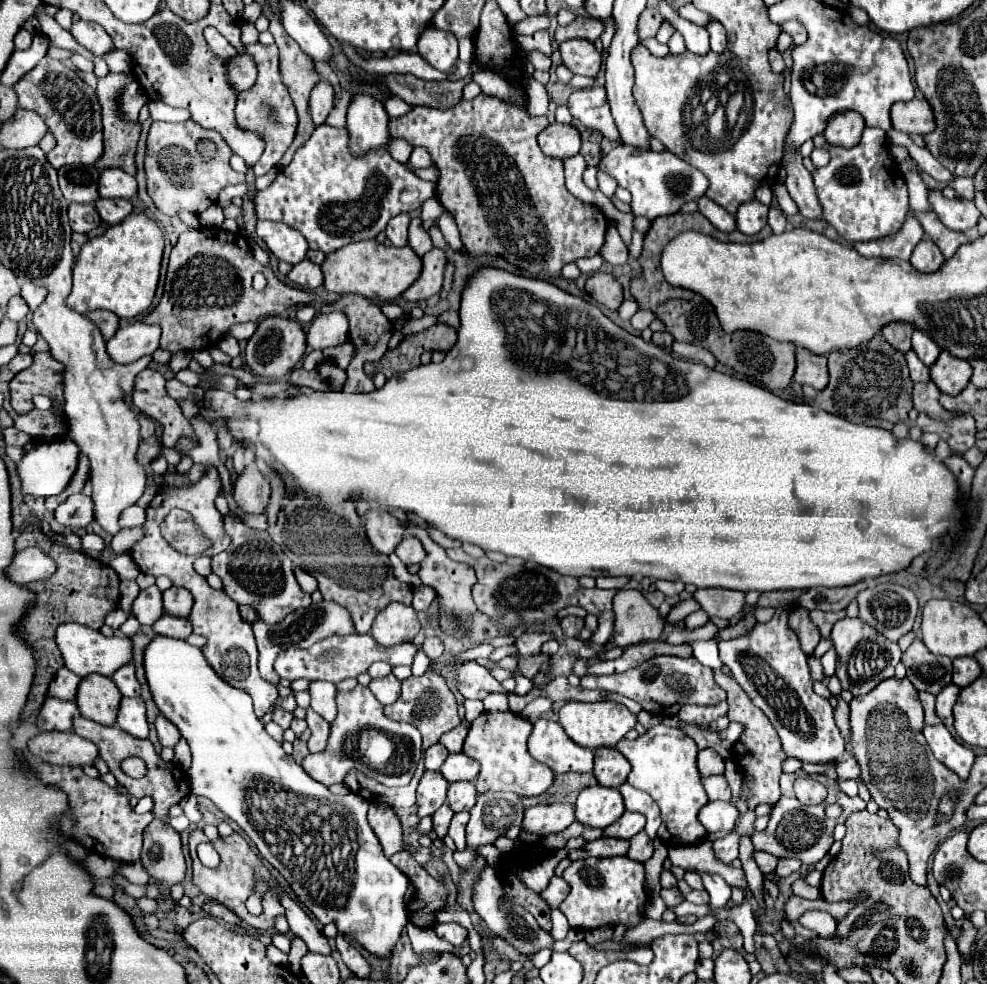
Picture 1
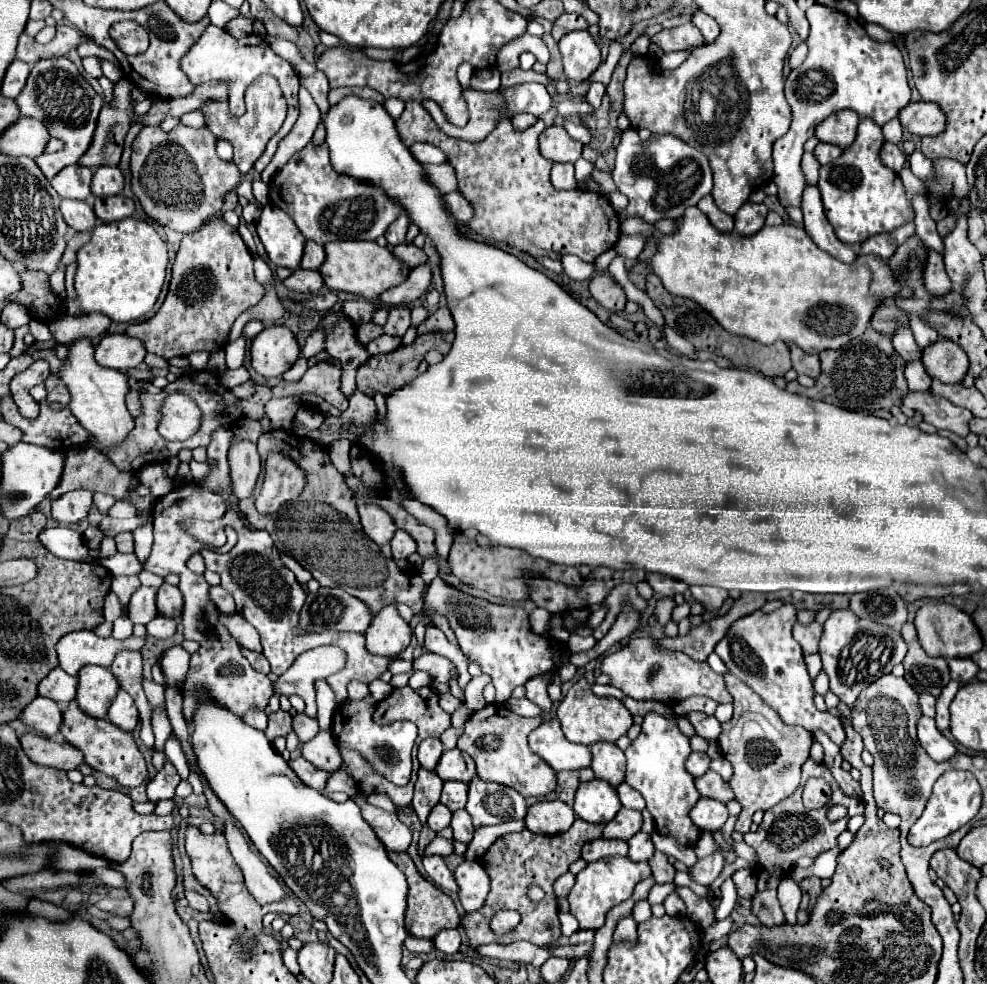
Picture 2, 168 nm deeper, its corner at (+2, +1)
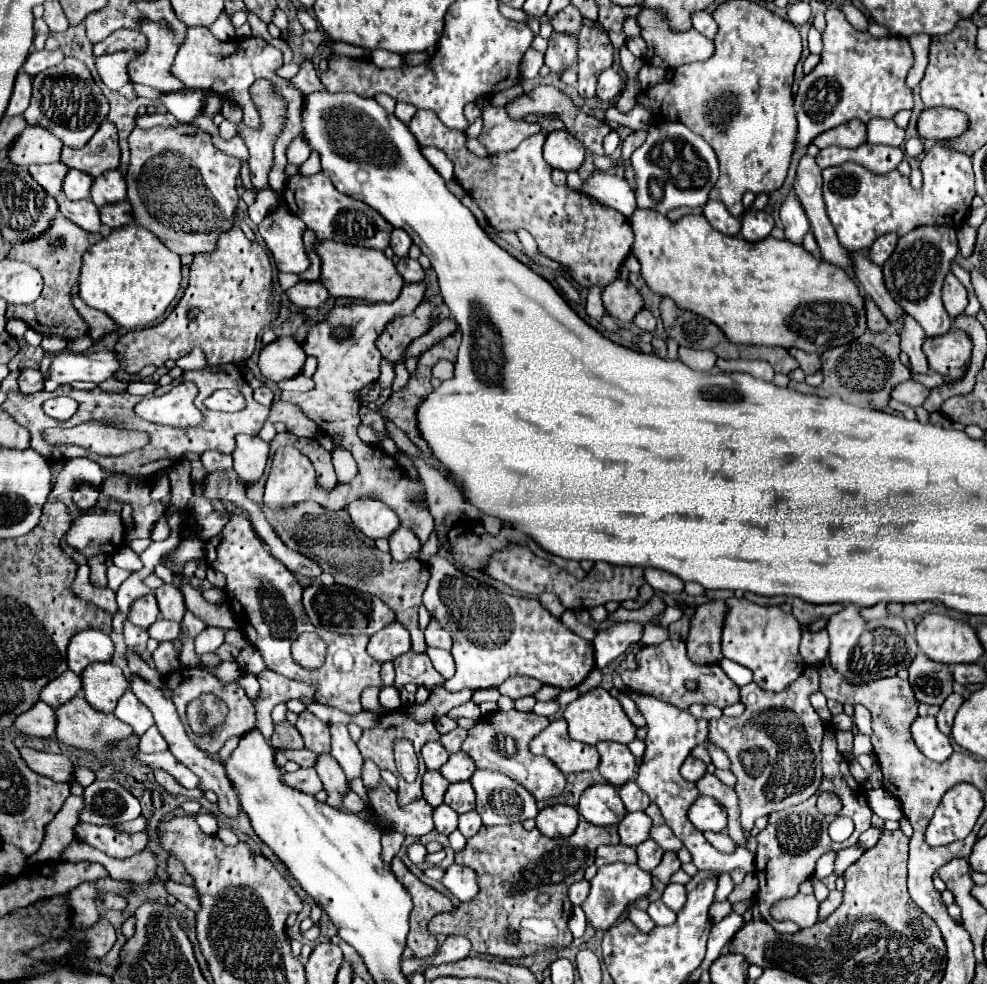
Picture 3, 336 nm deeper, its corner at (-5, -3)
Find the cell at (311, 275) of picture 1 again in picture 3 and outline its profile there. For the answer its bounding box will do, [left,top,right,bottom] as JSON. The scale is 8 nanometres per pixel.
[286,280,330,308]

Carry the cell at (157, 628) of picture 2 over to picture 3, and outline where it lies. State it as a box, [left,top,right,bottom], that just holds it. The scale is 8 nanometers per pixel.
[148,618,180,642]

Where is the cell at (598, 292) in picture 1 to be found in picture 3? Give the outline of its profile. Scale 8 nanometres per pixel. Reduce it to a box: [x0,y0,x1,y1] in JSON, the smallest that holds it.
[602,280,642,322]

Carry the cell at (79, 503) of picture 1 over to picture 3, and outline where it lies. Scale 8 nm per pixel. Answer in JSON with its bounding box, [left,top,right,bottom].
[72,482,100,512]

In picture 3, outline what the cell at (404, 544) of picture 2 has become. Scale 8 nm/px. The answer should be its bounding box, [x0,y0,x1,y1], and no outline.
[388,526,422,562]

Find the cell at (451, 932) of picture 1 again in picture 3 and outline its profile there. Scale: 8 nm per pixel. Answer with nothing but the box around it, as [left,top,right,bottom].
[430,936,470,964]

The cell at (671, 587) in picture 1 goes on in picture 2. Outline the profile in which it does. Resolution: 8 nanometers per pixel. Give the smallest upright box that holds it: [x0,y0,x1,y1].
[645,572,689,596]

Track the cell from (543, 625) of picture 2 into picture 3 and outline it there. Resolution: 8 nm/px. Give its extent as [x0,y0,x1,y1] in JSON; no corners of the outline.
[538,594,566,618]

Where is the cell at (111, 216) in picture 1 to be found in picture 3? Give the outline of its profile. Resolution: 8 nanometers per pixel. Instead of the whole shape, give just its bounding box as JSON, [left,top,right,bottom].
[100,200,134,230]

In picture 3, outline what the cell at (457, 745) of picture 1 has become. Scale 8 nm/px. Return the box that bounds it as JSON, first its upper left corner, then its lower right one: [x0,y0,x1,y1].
[440,728,466,752]

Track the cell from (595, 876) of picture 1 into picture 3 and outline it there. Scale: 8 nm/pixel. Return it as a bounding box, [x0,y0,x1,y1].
[582,862,652,932]

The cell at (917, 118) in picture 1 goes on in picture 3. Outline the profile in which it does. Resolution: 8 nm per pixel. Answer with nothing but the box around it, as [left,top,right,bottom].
[916,108,968,142]

